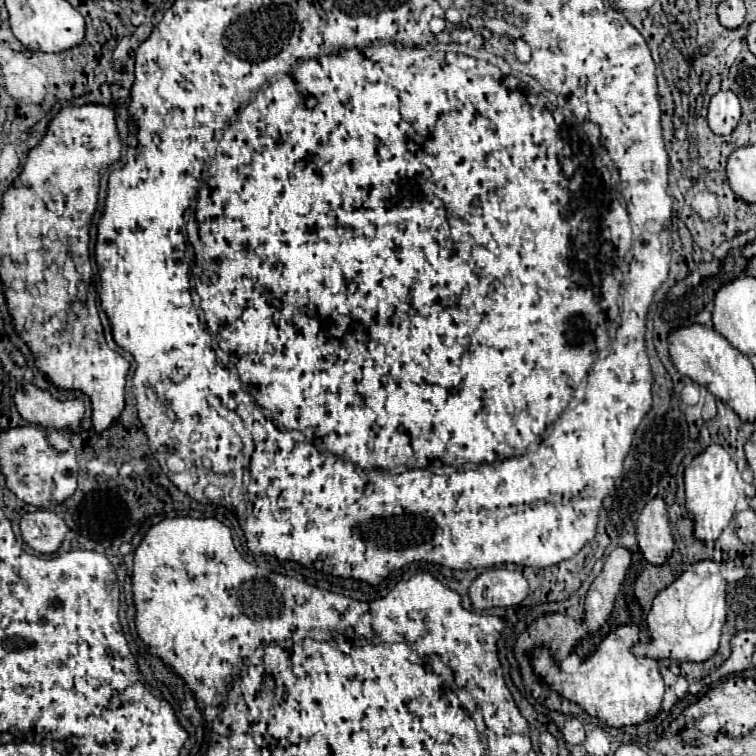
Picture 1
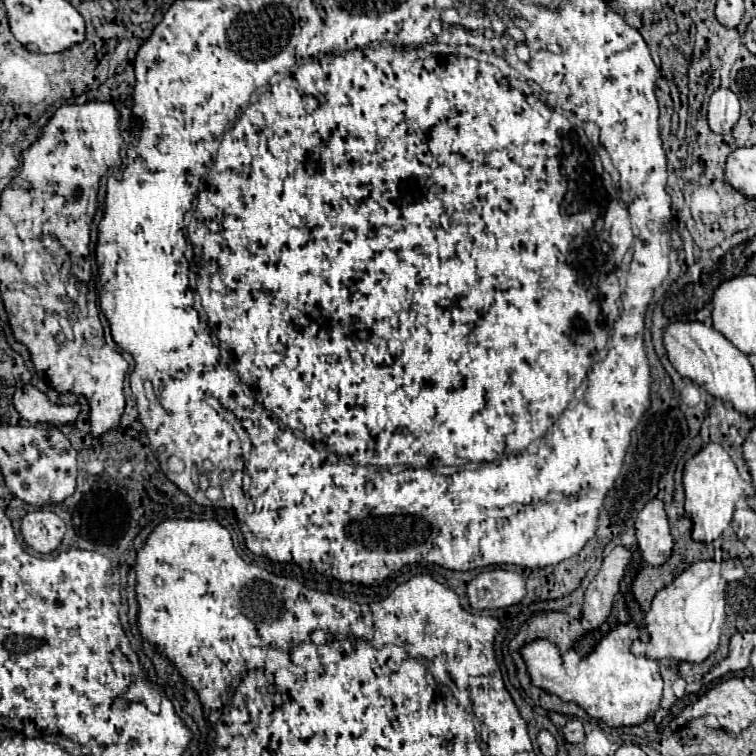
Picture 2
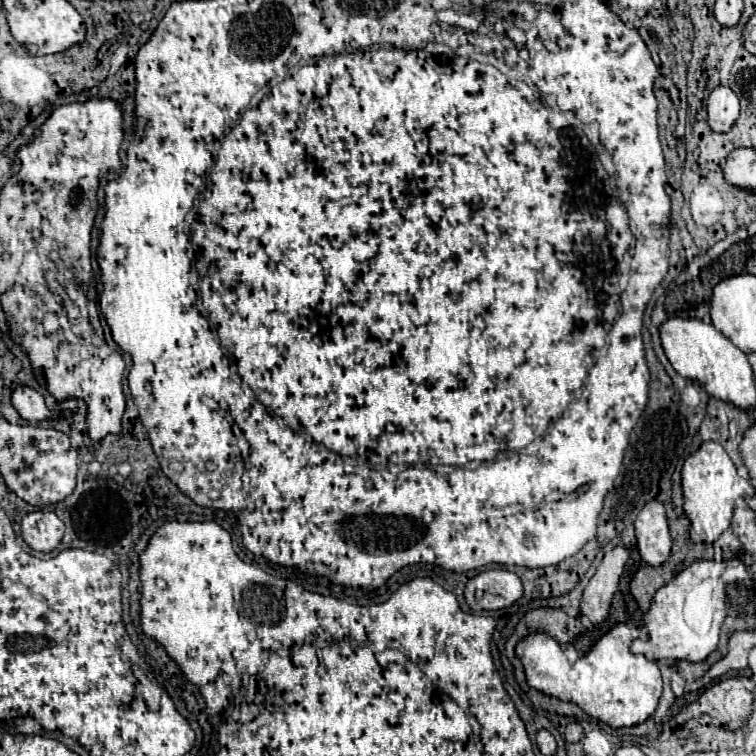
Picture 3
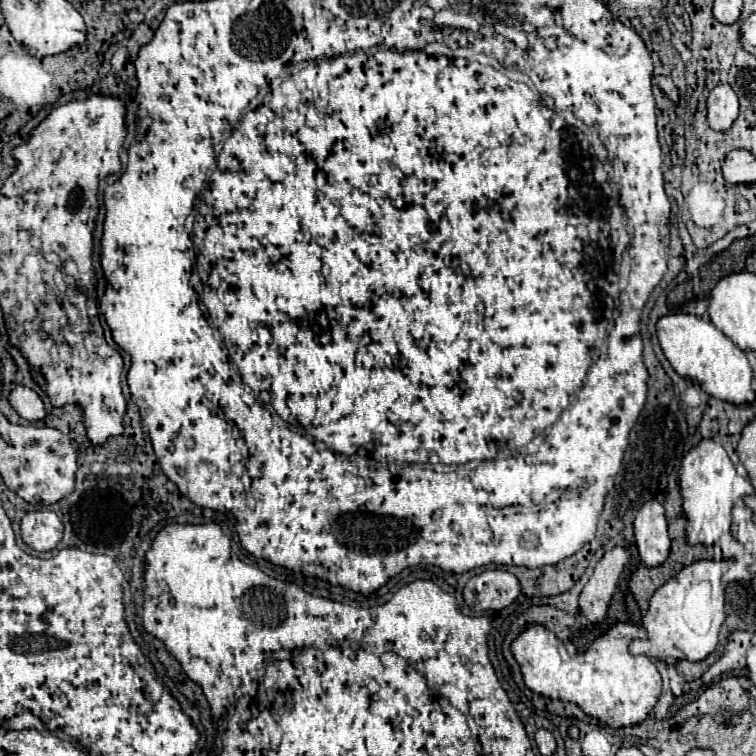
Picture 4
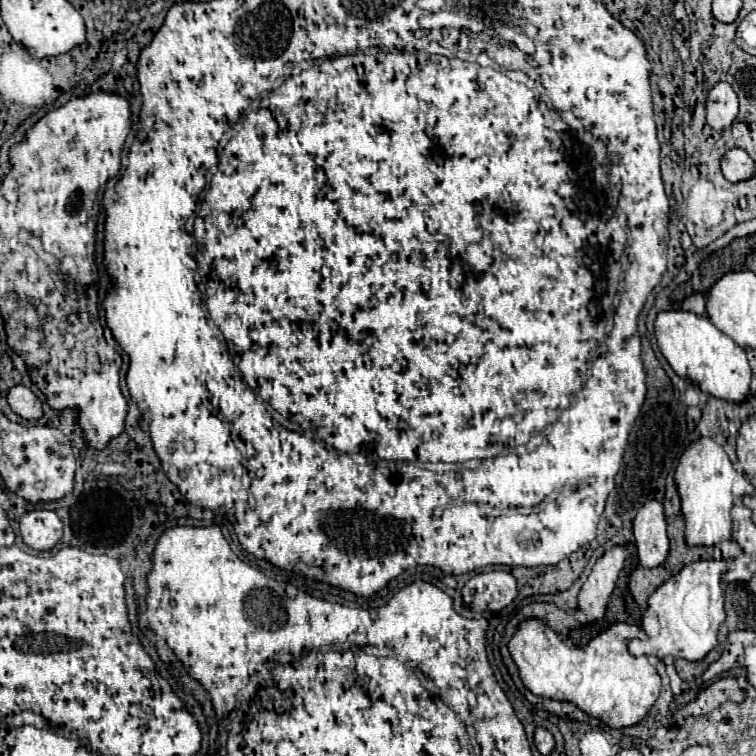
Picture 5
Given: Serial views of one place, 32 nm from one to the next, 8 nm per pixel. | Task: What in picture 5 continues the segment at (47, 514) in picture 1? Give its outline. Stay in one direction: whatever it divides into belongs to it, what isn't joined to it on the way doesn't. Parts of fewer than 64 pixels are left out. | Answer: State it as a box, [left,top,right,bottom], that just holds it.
[20,510,62,550]

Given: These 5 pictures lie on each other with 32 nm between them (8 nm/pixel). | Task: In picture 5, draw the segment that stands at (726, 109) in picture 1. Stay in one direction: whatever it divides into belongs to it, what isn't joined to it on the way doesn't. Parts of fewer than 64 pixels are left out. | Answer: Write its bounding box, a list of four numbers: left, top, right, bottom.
[706,82,738,130]

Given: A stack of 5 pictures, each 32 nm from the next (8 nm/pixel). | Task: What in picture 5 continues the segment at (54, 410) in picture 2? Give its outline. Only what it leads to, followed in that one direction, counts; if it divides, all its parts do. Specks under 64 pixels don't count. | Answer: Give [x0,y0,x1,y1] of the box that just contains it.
[8,386,42,420]

